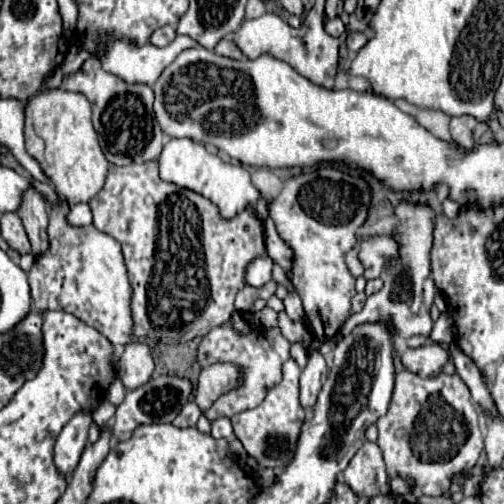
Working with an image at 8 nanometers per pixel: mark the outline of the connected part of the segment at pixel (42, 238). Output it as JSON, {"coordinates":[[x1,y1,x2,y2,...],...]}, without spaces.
{"coordinates":[[29,188,23,194,23,202,21,208,17,210,19,218,23,220,25,232,29,236,31,242,31,254,39,256,41,252,45,252,45,248,49,248,49,240,47,240,47,204,41,198,41,194,37,194,33,188]]}

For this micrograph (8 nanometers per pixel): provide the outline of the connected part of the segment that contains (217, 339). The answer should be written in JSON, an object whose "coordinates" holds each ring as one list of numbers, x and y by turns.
{"coordinates":[[233,320,213,328,209,334,205,334,199,342,197,348,197,358,233,358,237,368,241,370,241,382,237,388,225,392,221,398,217,398,217,402,205,412,205,416,209,420,217,420,217,418,231,418,237,412,255,408,257,404,261,404,261,400,265,398,265,392,269,392,269,388,277,386,281,382,281,366,283,362,287,362,289,356,289,348,291,344,281,336,279,328,257,328,253,326,249,330,249,334,241,334,233,328]]}

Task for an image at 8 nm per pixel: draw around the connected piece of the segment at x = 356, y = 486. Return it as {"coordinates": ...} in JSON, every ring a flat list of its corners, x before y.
{"coordinates":[[367,440,345,468,343,478,359,496,371,498,389,492,389,478,381,456,381,448,375,442]]}

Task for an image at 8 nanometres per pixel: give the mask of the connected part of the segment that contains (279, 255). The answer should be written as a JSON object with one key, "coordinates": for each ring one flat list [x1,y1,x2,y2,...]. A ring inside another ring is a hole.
{"coordinates":[[267,218,265,222,265,246,267,246,267,254,275,260,275,264,279,264,283,270,291,270,295,264,295,256,293,250,289,248,289,244,285,244,285,240,279,238,275,224,271,218]]}

